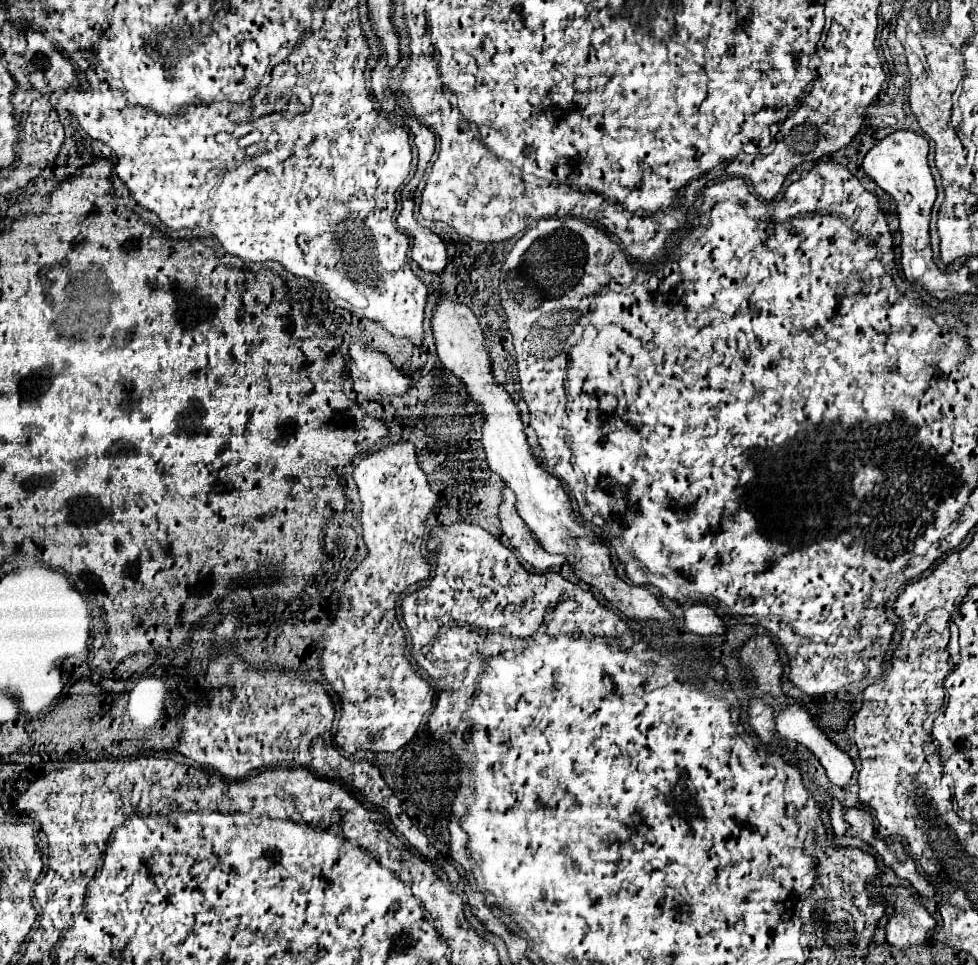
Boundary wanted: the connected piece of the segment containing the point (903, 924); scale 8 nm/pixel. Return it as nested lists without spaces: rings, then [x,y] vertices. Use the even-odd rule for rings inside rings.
[[[890,885],[886,887],[886,895],[882,893],[880,899],[888,903],[892,901],[894,905],[894,913],[886,923],[886,941],[890,945],[904,949],[926,941],[936,921],[908,887]]]

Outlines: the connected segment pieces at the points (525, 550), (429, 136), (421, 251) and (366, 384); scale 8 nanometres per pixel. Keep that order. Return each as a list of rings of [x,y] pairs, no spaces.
[[[506,487],[502,491],[502,503],[500,503],[500,523],[506,539],[510,541],[510,547],[518,551],[518,555],[530,563],[536,571],[546,571],[550,567],[560,567],[566,557],[564,555],[552,555],[548,553],[532,533],[528,533],[528,525],[524,525],[522,517],[516,513],[516,497],[512,497],[512,491]]]
[[[413,120],[413,123],[417,122],[417,126],[409,125],[410,132],[415,135],[414,143],[418,150],[418,165],[416,173],[413,180],[405,186],[403,192],[405,194],[411,195],[407,197],[408,199],[414,198],[414,193],[424,176],[424,171],[426,170],[427,163],[431,160],[431,157],[435,151],[436,136],[431,132],[426,126],[424,126],[420,121]]]
[[[402,209],[398,215],[398,225],[414,237],[412,245],[412,259],[424,269],[424,271],[442,271],[446,267],[446,247],[442,239],[432,233],[430,229],[422,227],[414,219],[414,209]]]
[[[360,339],[350,345],[350,375],[354,389],[366,395],[402,395],[412,385],[382,351],[368,349]]]

